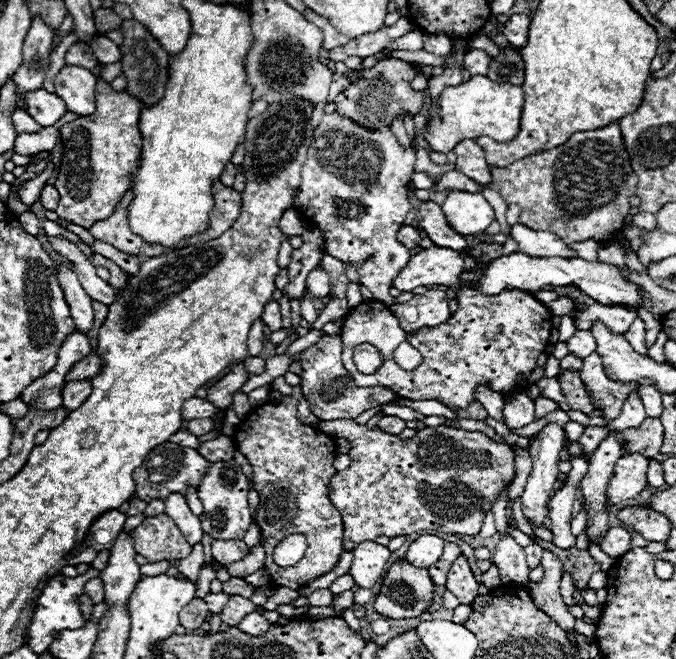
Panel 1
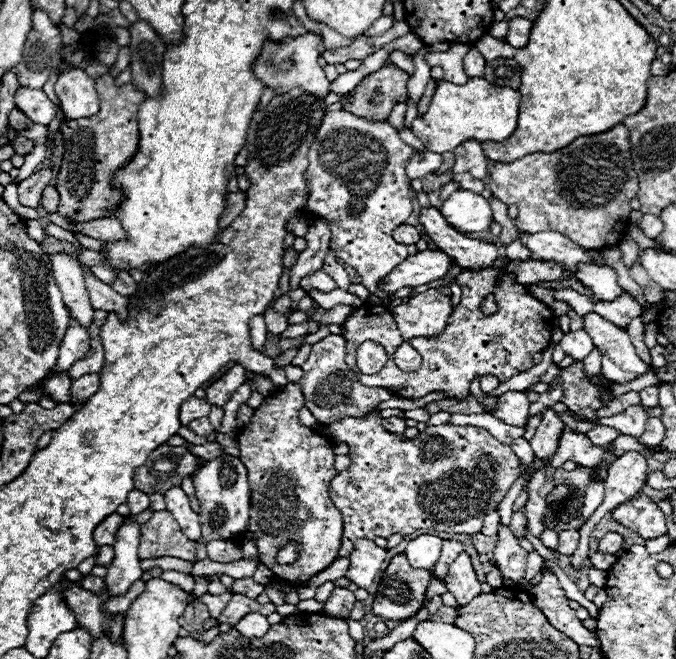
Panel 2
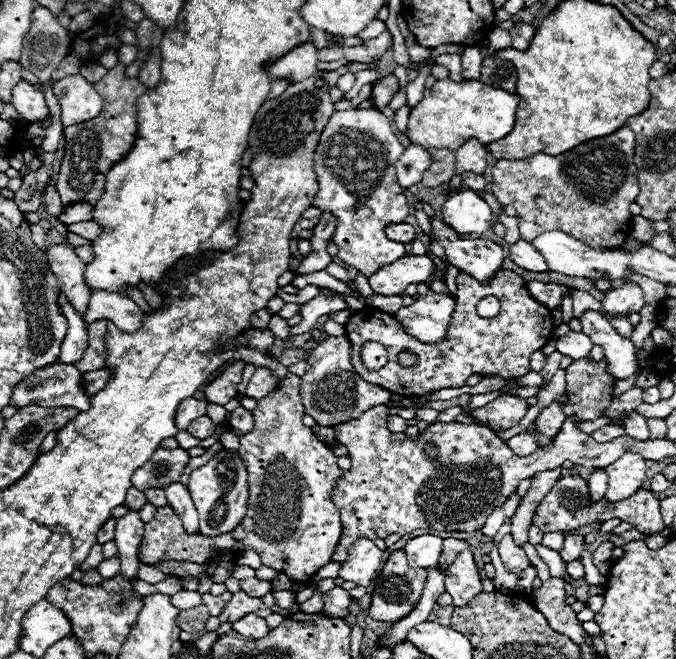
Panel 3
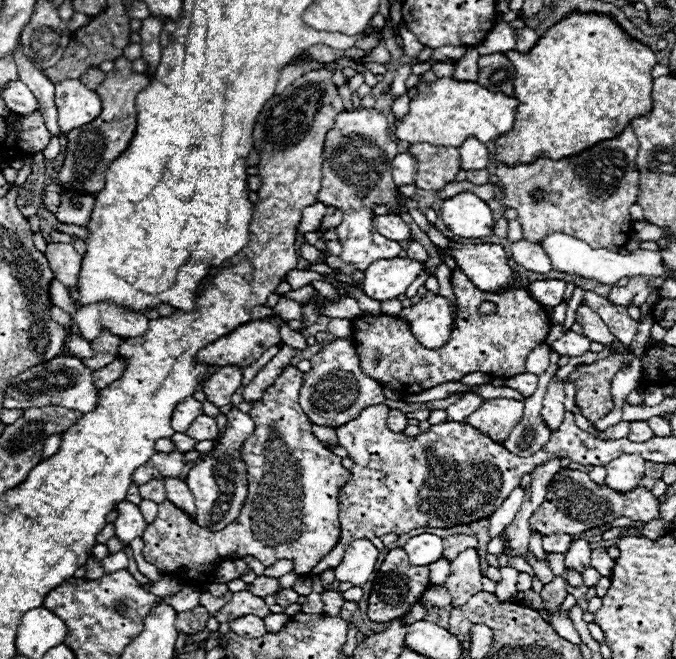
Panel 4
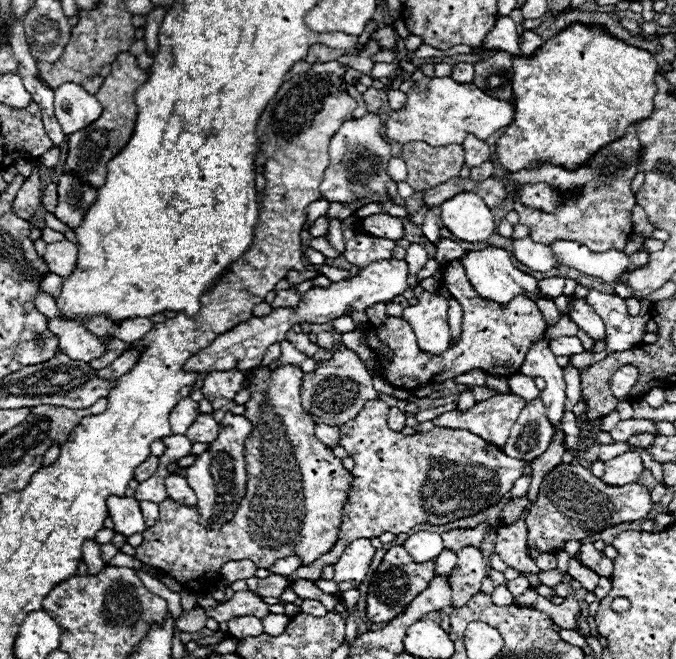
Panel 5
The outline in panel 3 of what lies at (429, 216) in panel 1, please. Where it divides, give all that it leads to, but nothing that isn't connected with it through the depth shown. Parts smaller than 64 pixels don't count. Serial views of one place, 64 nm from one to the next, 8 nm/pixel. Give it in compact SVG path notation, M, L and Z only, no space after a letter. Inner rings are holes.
M430 216L430 232L432 238L444 248L448 264L468 272L476 280L490 280L496 270L500 270L504 260L502 246L490 240L462 240L456 232L452 232L452 228L448 228L448 224L436 216Z

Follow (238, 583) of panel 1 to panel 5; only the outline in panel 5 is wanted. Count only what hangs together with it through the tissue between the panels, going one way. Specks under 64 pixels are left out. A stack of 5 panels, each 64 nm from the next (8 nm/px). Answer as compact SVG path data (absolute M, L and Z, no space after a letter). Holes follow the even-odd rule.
M270 574L268 578L260 578L258 580L258 590L256 594L258 596L274 596L278 598L286 588L290 586L290 582L286 580L286 576L276 576L276 574Z

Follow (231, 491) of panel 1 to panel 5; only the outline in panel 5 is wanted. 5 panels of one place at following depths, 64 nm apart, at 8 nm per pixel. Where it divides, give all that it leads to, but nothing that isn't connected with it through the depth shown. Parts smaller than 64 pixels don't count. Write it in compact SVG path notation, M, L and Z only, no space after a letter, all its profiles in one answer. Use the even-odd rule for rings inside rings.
M226 414L220 424L220 436L210 444L208 452L200 454L196 462L186 468L184 478L198 498L200 524L208 530L218 530L230 522L246 494L246 462L244 462L244 440L252 432L252 422L242 414Z

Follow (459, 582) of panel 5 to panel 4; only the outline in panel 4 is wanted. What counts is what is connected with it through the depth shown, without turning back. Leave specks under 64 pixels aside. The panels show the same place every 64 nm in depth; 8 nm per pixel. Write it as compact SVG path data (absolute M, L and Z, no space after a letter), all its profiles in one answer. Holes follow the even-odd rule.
M468 548L456 556L450 564L450 576L444 586L452 596L452 606L464 606L474 594L482 590L480 560L474 548Z

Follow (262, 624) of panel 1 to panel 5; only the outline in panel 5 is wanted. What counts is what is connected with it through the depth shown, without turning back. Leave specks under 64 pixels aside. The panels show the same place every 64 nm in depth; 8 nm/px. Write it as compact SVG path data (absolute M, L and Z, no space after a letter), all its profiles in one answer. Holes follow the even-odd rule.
M238 616L228 620L228 634L234 638L248 638L248 636L260 636L264 632L262 620L256 616Z

